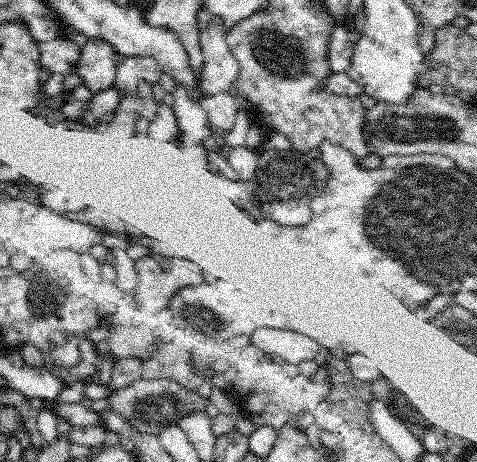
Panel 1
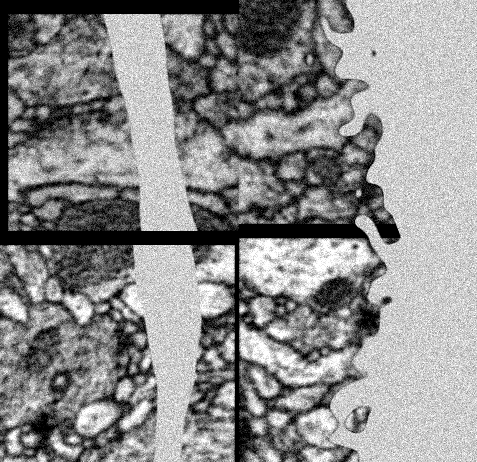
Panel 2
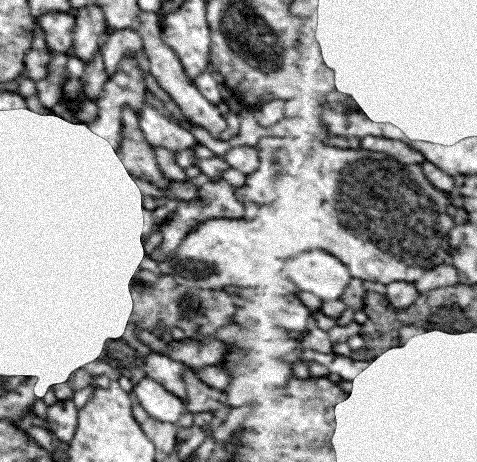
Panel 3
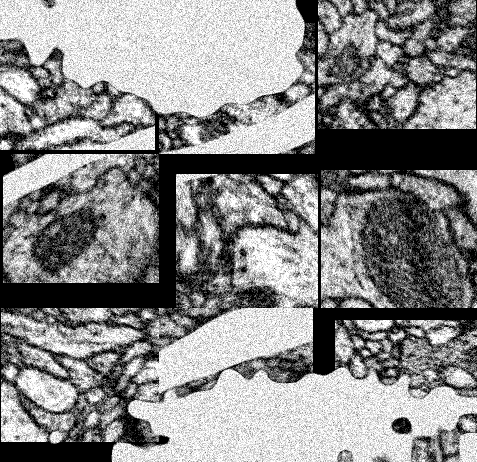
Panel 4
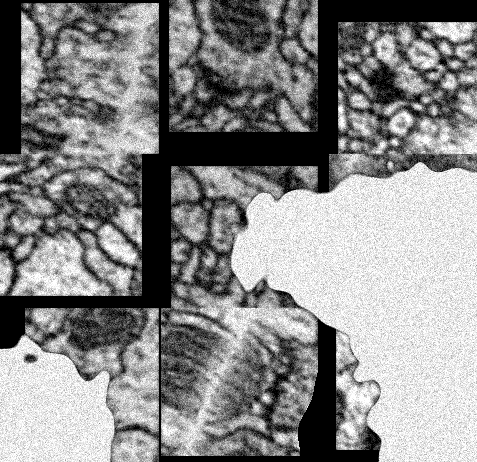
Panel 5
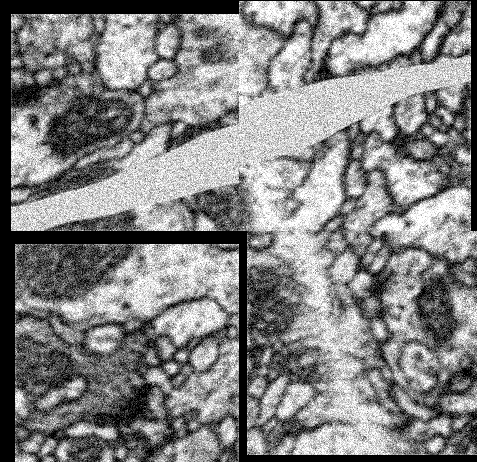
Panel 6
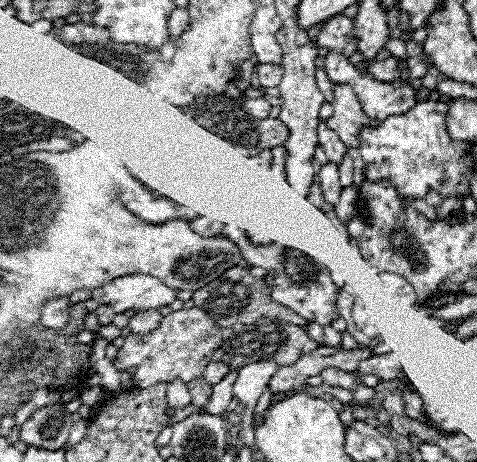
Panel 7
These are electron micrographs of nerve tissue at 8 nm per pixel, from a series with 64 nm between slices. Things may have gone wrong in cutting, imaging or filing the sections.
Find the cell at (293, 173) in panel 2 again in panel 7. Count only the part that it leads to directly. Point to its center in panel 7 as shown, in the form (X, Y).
(259, 108)

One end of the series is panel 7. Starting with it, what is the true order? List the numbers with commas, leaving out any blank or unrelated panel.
7, 6, 1, 5, 3, 4, 2

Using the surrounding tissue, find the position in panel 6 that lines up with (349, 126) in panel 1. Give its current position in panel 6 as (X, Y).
(155, 105)

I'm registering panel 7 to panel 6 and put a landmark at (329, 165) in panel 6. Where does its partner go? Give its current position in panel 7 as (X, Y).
(298, 67)

